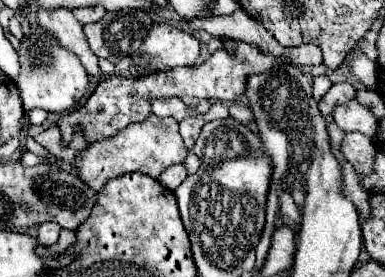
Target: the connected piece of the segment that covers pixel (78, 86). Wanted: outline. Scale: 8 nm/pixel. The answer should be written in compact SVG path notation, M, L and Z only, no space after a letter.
M37 24L31 26L29 36L23 38L21 42L19 58L21 58L23 70L21 70L21 78L17 80L17 88L19 88L25 110L43 108L47 112L61 114L61 112L69 112L85 96L89 76L85 74L81 62L77 60L73 52L57 46L57 42L49 38L49 34L41 30L41 26Z

